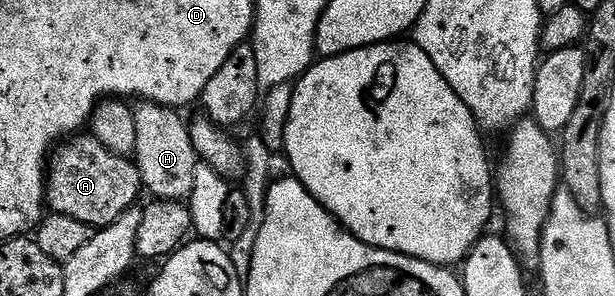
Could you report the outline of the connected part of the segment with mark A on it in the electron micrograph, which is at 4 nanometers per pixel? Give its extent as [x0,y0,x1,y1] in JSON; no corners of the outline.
[46,132,143,228]

